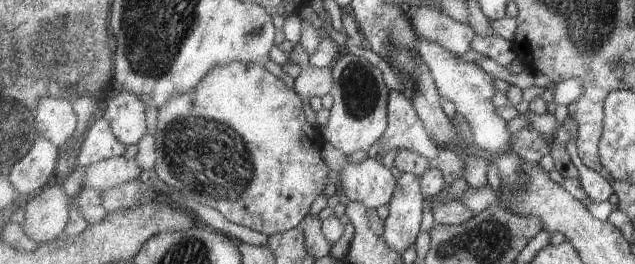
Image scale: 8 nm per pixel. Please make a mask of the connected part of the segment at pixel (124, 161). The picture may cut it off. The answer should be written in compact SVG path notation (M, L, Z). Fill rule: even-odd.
M115 157L88 167L86 184L100 192L108 191L131 181L139 181L141 174L143 174L143 169L136 159Z

